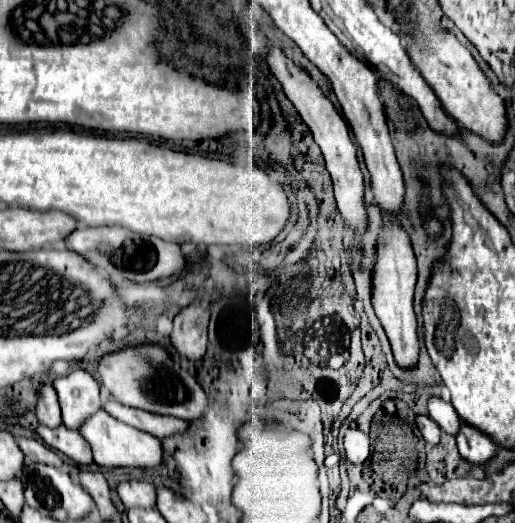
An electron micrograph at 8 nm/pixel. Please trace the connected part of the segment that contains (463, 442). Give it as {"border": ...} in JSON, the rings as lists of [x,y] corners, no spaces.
{"border":[[[462,424],[456,440],[458,440],[458,450],[460,450],[462,458],[476,466],[484,466],[486,462],[490,462],[498,450],[486,434],[478,432],[476,428],[472,428],[468,424]]]}

